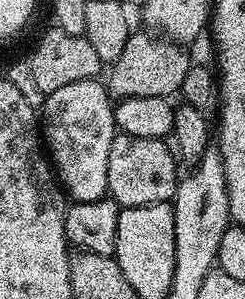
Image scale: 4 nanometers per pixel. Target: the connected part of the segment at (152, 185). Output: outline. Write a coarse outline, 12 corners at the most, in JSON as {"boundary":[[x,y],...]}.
{"boundary":[[115,132],[107,194],[131,209],[180,180],[162,139]]}

